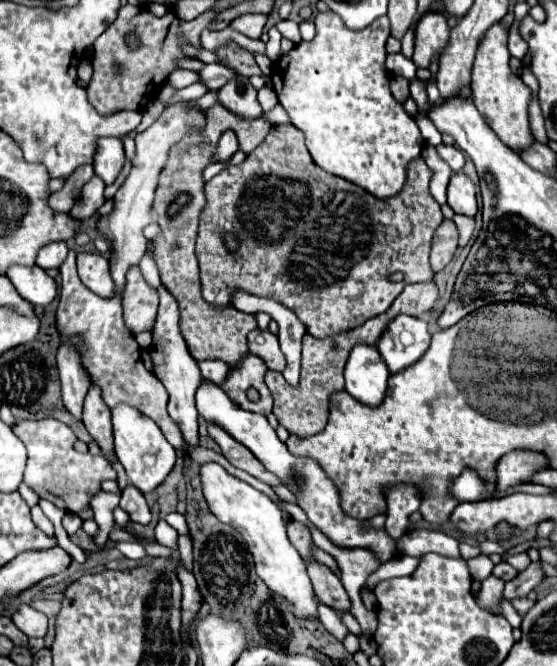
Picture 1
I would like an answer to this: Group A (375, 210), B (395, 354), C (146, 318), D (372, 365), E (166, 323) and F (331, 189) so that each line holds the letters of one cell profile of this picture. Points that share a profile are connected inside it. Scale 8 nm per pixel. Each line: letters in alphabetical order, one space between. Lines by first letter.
A F
B
C
D
E

